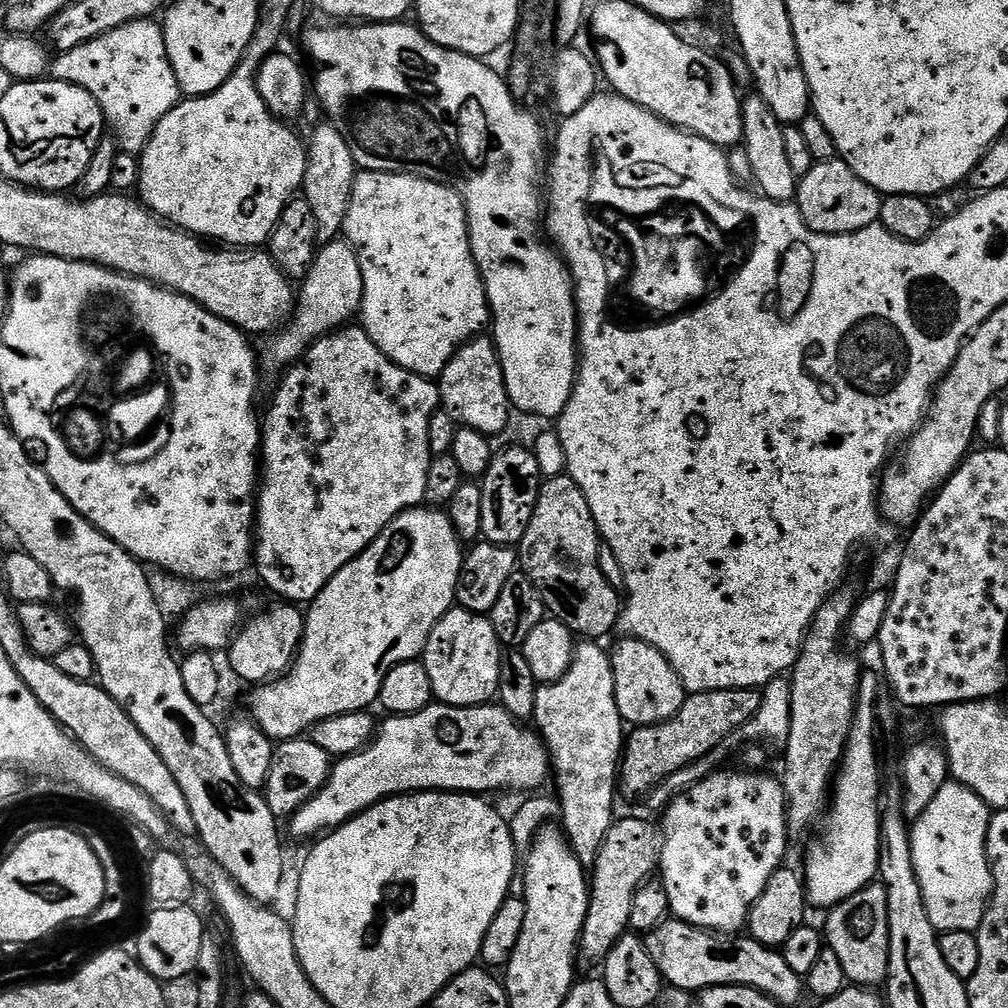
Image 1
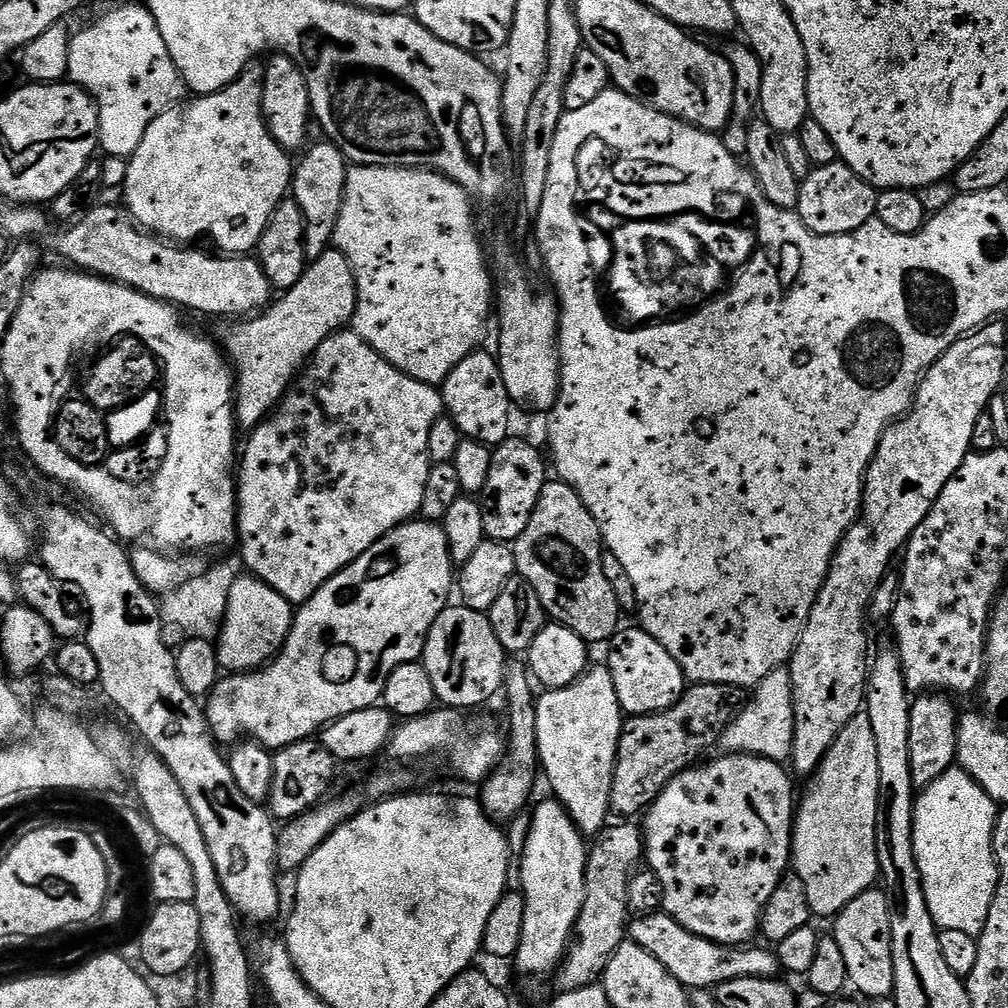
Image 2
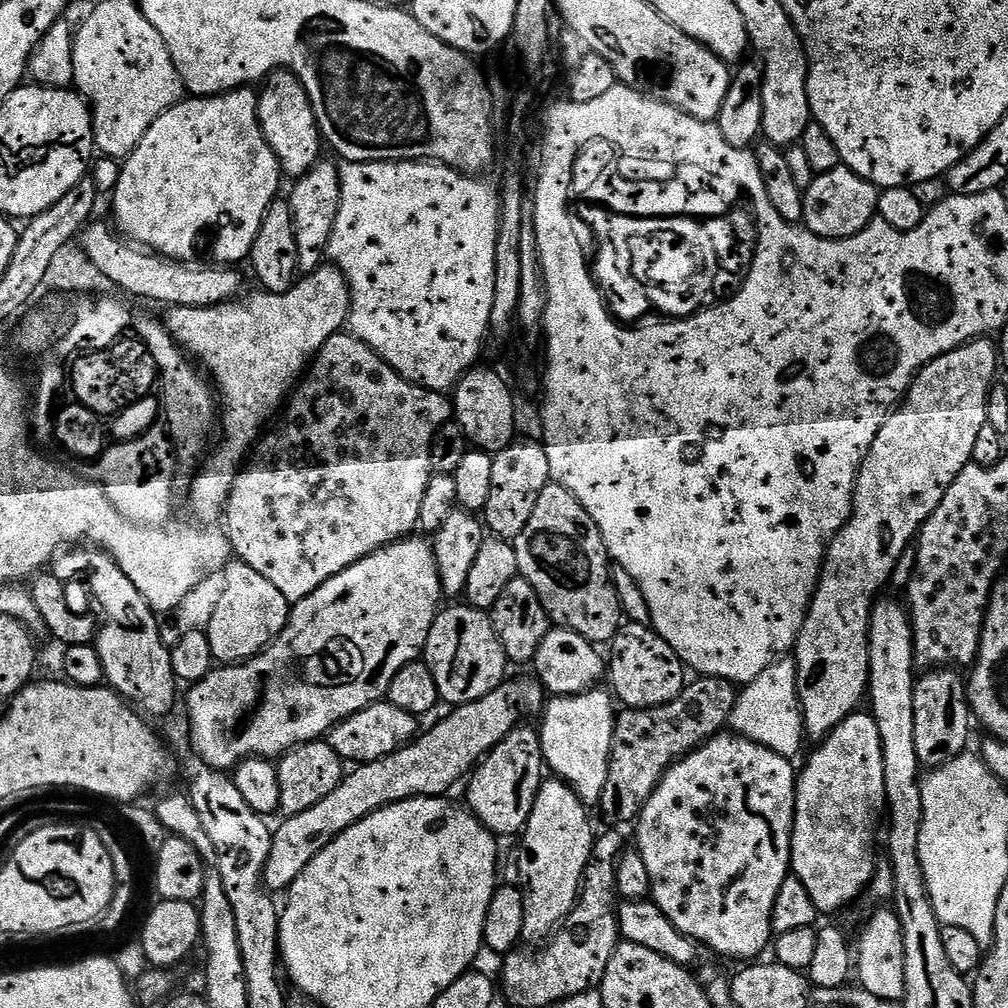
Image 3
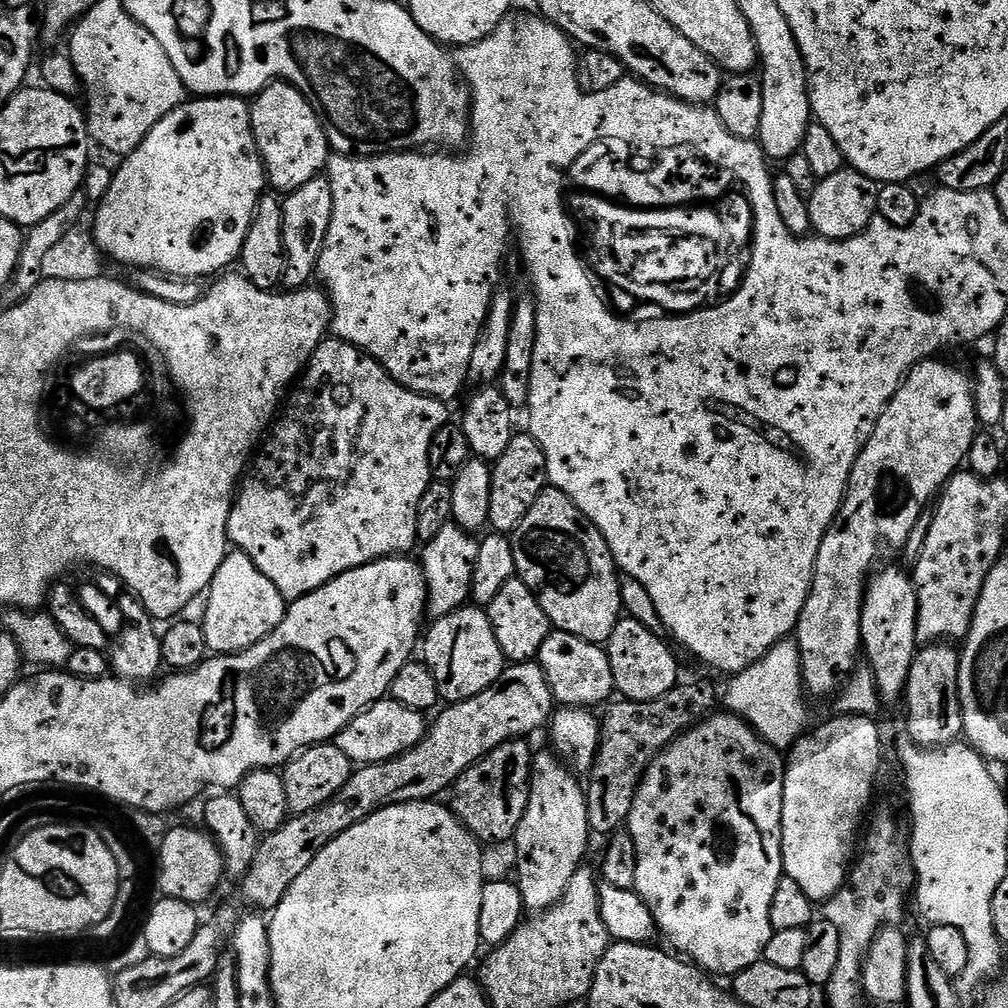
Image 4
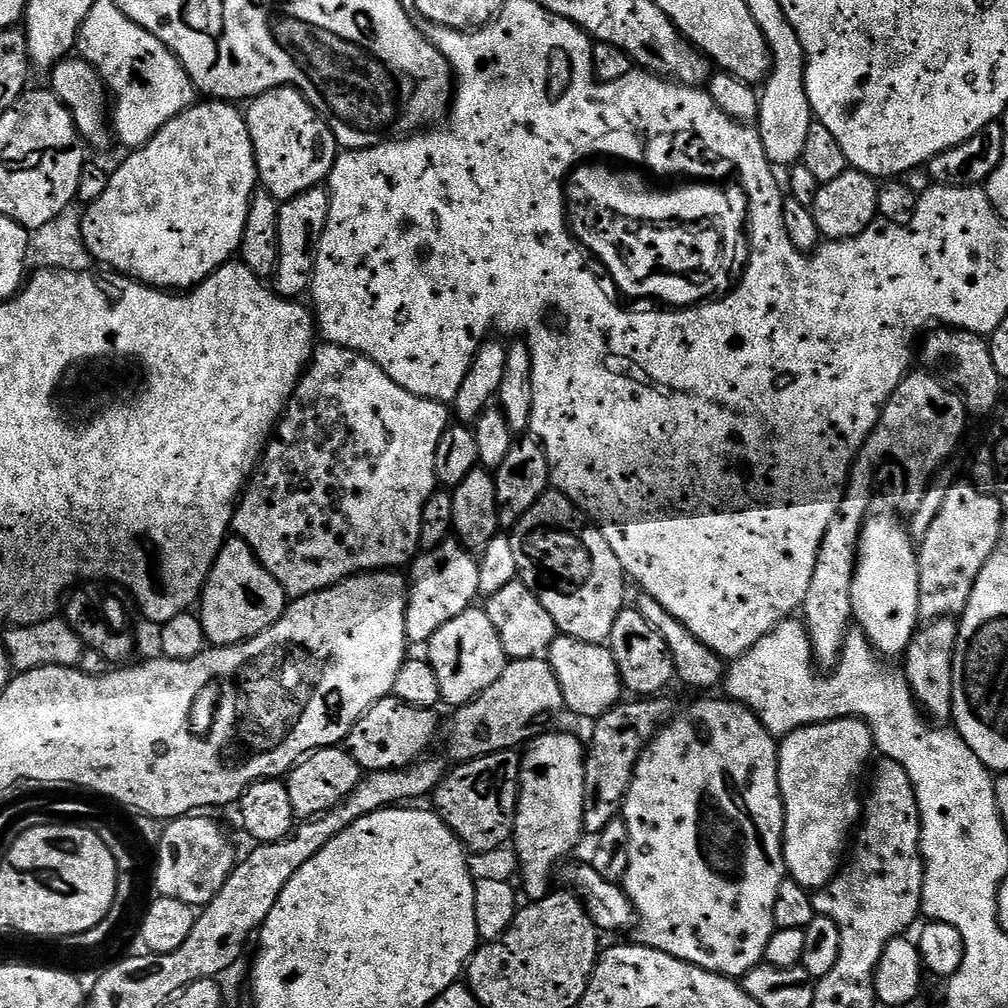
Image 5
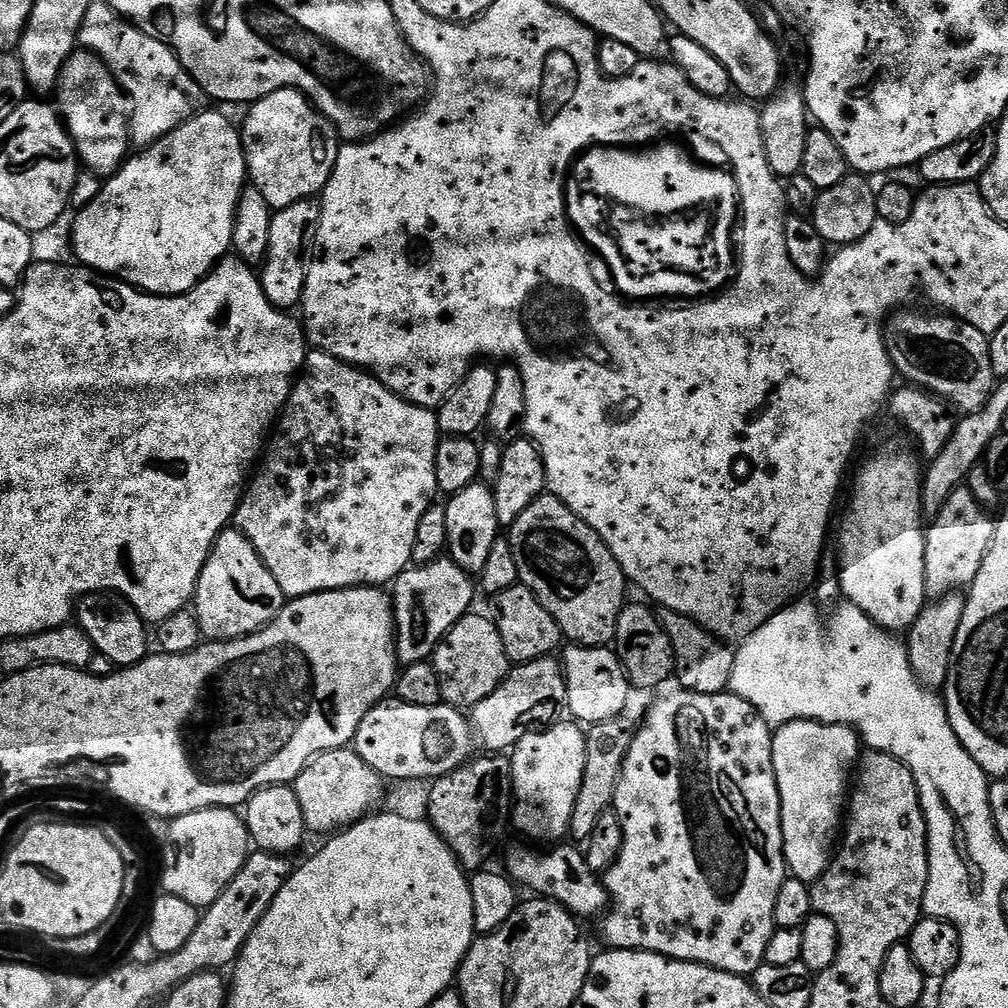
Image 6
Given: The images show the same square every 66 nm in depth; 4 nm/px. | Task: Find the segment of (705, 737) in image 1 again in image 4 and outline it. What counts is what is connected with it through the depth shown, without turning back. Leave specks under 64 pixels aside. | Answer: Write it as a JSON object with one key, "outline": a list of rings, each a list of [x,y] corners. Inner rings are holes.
{"outline":[[[677,683],[676,687],[662,694],[662,698],[646,702],[620,698],[617,704],[609,703],[603,709],[600,745],[586,776],[588,827],[593,833],[611,834],[627,821],[642,774],[652,759],[717,707],[718,692],[710,685],[684,683]]]}

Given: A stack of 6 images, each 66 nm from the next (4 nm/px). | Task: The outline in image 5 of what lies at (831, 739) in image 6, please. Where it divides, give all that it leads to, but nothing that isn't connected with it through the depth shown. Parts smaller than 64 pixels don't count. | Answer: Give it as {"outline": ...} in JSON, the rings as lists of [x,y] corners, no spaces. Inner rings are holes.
{"outline":[[[827,720],[789,732],[778,747],[780,796],[784,800],[784,867],[803,888],[819,890],[835,878],[850,833],[862,815],[862,796],[856,791],[864,763],[874,756],[872,731],[865,720]]]}

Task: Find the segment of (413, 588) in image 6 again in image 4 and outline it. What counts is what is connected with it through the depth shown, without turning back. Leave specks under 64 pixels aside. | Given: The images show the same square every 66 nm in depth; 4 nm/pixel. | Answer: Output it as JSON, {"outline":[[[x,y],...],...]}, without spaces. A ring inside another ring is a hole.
{"outline":[[[453,522],[442,526],[438,535],[427,541],[423,548],[424,553],[418,556],[418,563],[424,571],[424,585],[428,588],[427,615],[432,618],[448,616],[469,603],[480,540]]]}

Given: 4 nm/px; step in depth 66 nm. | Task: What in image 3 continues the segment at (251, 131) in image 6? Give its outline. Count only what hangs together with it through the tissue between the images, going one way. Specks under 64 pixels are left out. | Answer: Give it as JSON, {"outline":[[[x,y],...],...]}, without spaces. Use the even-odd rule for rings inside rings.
{"outline":[[[277,70],[270,73],[259,89],[256,109],[260,119],[260,129],[280,163],[280,171],[285,177],[299,178],[307,174],[321,159],[320,123],[316,121],[314,106],[306,94],[300,79],[293,72]]]}

